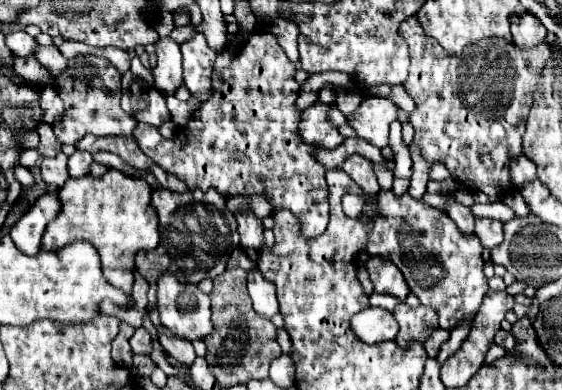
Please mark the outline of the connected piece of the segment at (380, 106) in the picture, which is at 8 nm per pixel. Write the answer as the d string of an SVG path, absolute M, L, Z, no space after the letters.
M370 97L364 99L362 105L346 119L360 139L382 149L388 145L388 131L390 131L390 123L396 119L396 113L398 107L390 99Z

